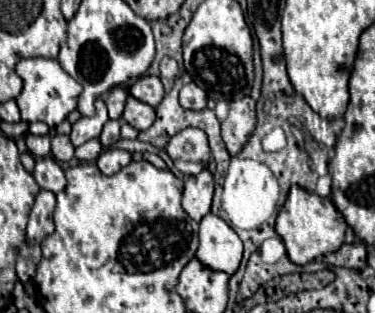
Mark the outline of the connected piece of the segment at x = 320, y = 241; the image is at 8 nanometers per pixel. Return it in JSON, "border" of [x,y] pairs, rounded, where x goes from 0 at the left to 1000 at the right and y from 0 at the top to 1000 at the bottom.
{"border":[[[776,594],[771,626],[739,690],[733,735],[749,754],[776,837],[819,843],[819,837],[840,831],[845,818],[893,805],[920,767],[925,716],[920,716],[909,677],[899,677],[893,652],[877,633],[856,633],[840,613],[819,613],[803,594]]]}

